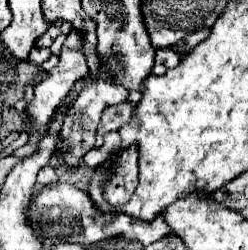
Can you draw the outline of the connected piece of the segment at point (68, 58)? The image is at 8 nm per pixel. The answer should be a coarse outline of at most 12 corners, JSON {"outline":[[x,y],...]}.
{"outline":[[71,30],[59,64],[35,86],[27,116],[47,124],[89,76],[81,30]]}

